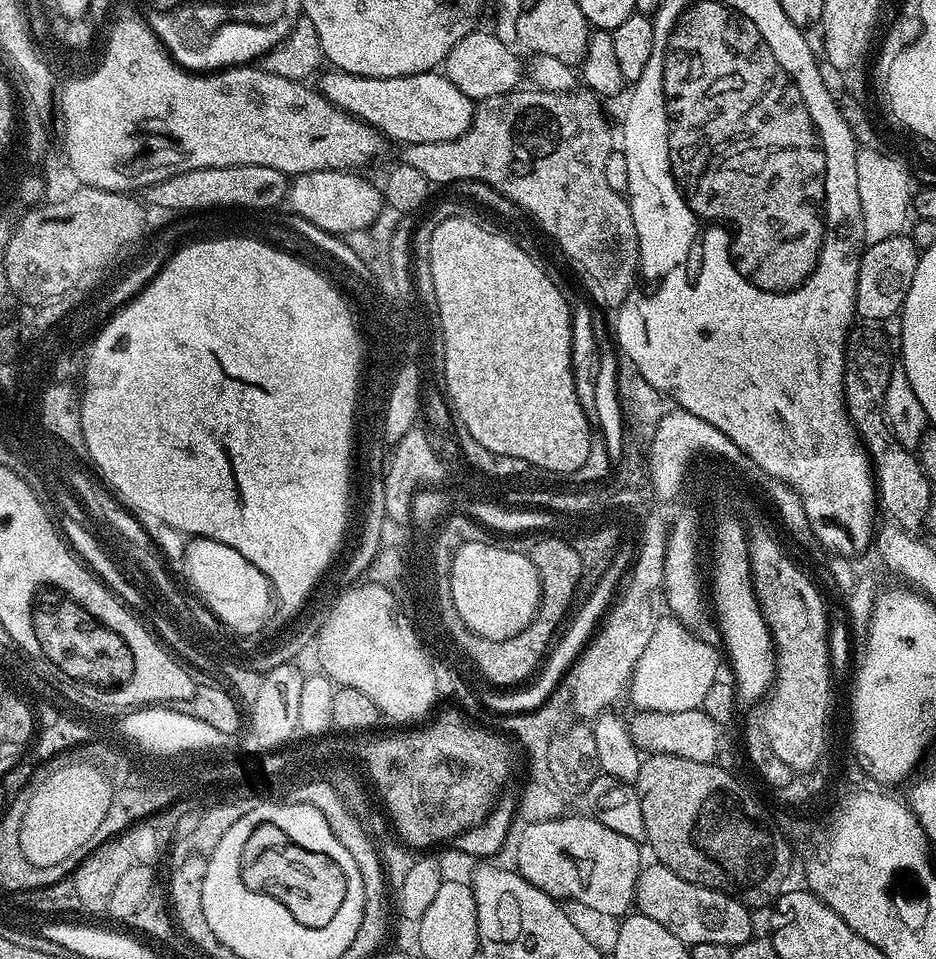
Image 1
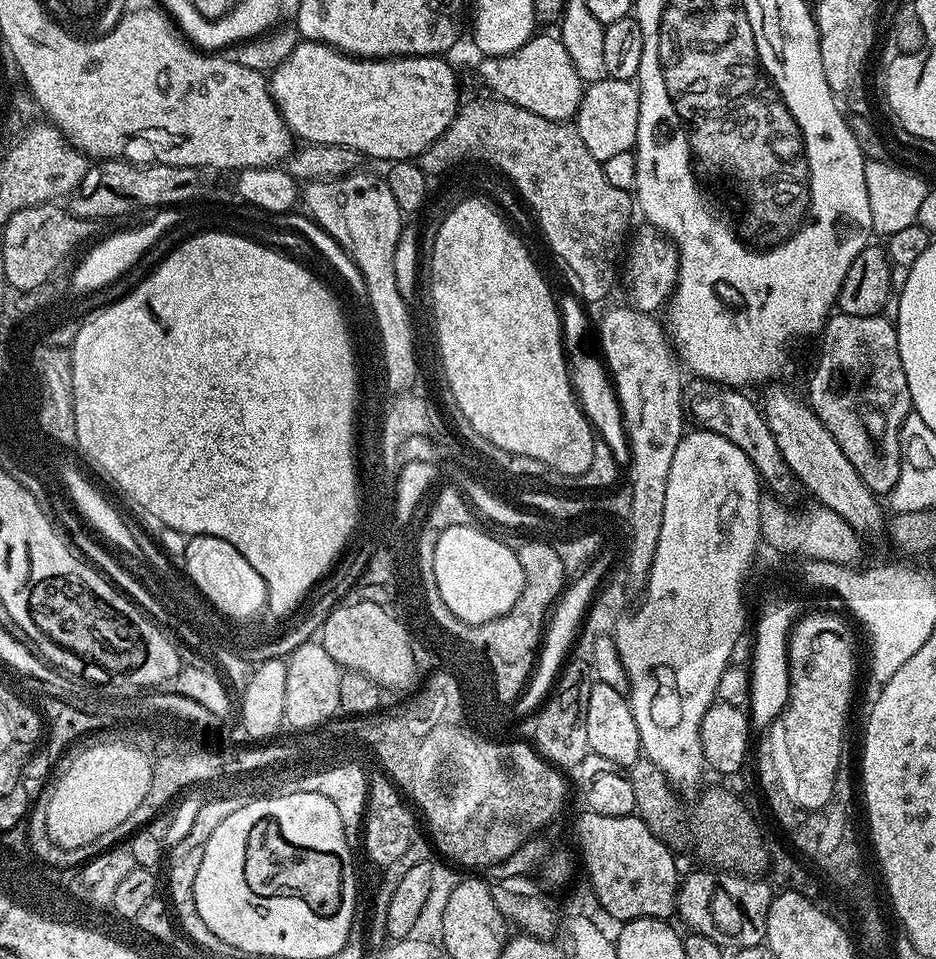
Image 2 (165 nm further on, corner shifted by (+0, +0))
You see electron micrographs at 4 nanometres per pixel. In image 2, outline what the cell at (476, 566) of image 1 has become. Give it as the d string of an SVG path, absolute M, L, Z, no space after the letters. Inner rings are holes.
M455 522L446 529L438 538L438 544L434 548L434 582L438 582L438 594L442 602L462 622L467 624L485 624L510 610L514 602L518 600L518 594L522 594L524 575L522 566L516 557L516 549L507 548L501 540L496 540L487 531L479 532L471 523L462 524Z

